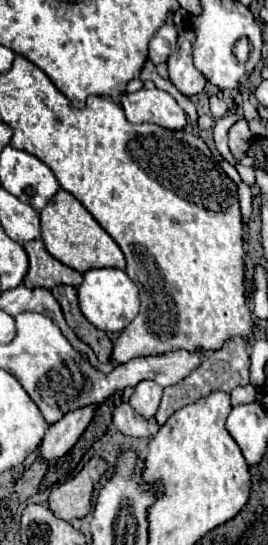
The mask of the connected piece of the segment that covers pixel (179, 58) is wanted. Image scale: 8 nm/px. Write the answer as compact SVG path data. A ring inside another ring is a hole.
M192 31L182 33L178 37L176 49L168 57L170 81L186 97L200 95L204 91L204 85L206 85L204 75L192 63L192 43L194 43L194 33Z

